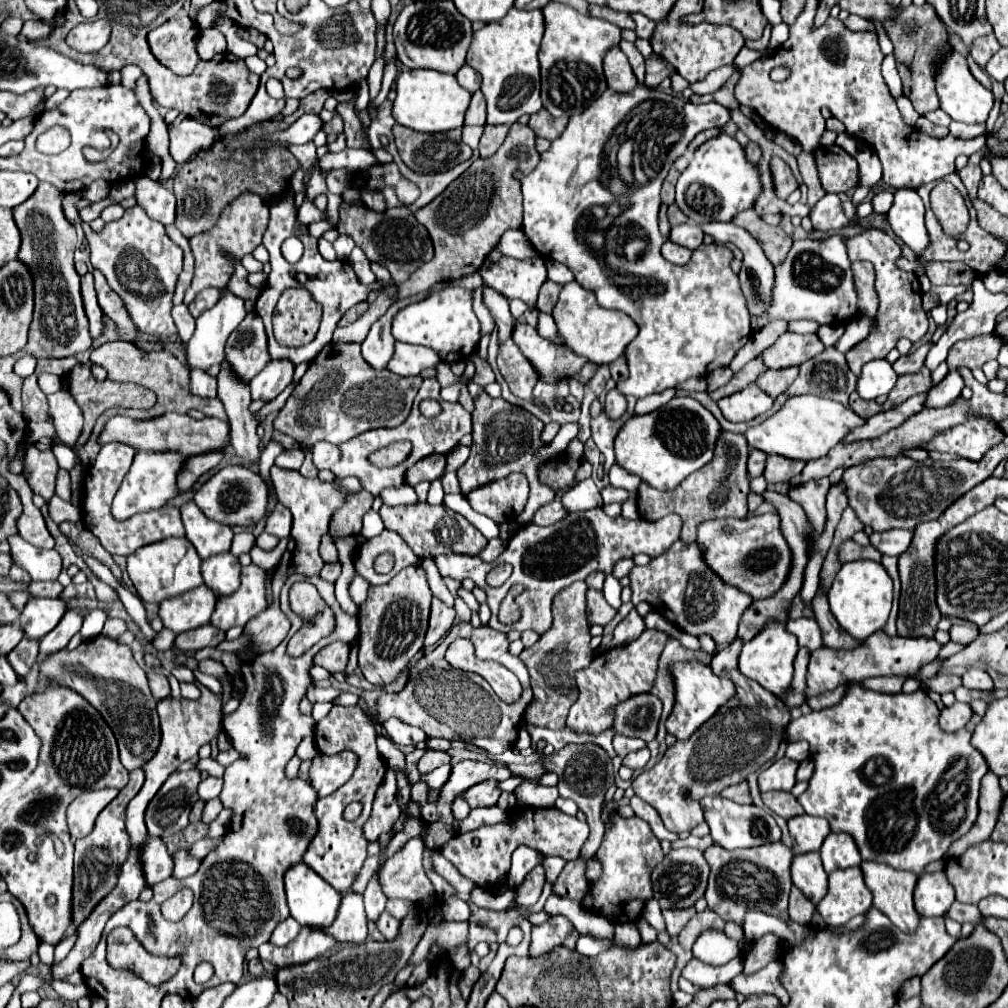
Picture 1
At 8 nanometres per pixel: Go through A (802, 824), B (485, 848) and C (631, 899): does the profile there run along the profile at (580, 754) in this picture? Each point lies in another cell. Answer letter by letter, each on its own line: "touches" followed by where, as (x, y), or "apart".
A: apart
B: touches (585, 839)
C: touches (600, 842)

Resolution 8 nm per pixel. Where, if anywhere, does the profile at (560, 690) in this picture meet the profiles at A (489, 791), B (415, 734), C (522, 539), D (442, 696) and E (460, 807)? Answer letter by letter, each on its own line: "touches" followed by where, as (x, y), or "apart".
A: apart
B: apart
C: touches (552, 602)
D: touches (530, 683)
E: apart

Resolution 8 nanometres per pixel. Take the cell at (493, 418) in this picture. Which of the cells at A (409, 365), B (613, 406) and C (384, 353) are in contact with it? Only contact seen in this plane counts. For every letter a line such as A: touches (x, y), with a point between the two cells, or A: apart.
A: apart
B: apart
C: apart

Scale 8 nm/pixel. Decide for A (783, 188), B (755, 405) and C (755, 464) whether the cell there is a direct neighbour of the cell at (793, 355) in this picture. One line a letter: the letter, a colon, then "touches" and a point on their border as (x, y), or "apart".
A: apart
B: apart
C: apart

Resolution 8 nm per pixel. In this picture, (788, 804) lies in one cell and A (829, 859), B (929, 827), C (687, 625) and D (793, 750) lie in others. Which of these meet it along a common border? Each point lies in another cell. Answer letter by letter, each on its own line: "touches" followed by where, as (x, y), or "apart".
A: apart
B: touches (800, 805)
C: apart
D: apart

